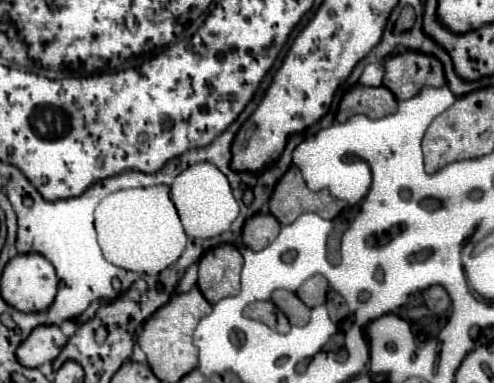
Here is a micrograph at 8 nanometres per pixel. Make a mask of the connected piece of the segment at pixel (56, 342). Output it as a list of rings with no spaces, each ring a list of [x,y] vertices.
[[[40,325],[36,327],[26,341],[22,341],[16,349],[16,359],[24,367],[40,367],[58,357],[62,345],[66,345],[68,337],[56,325]]]

